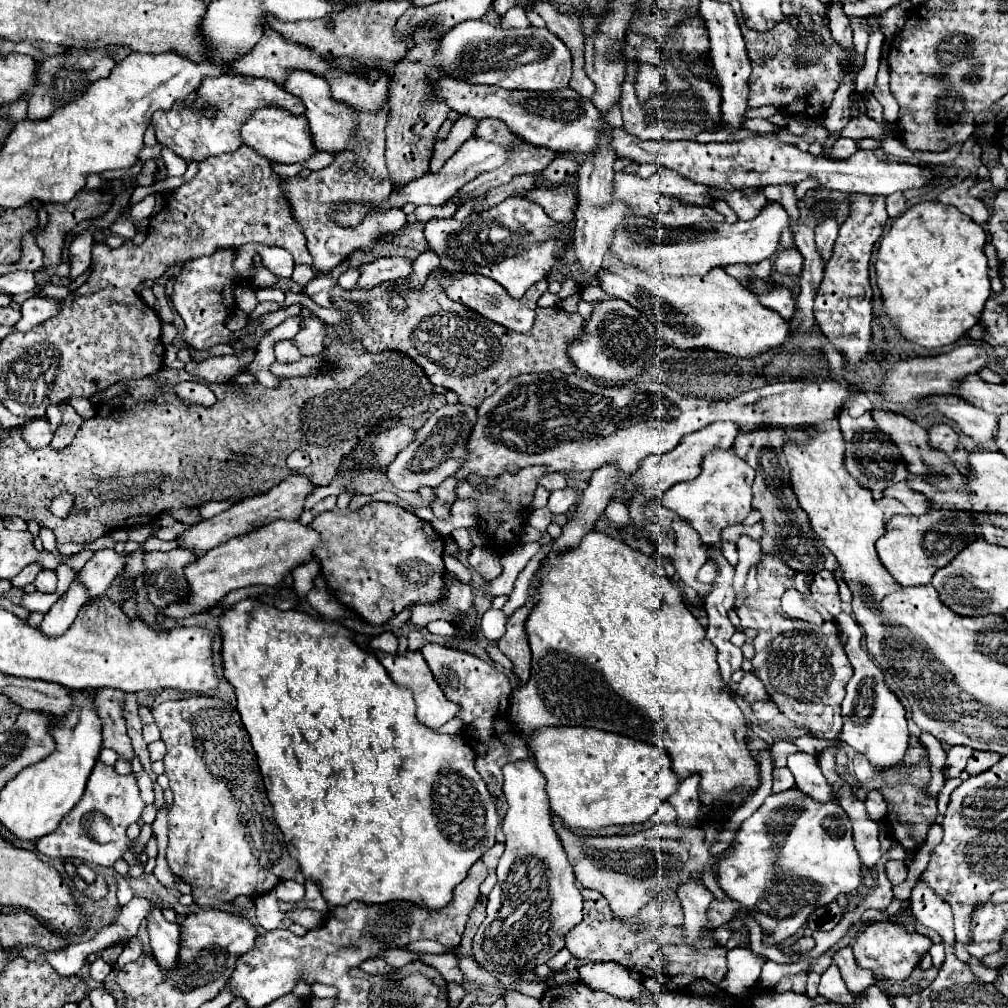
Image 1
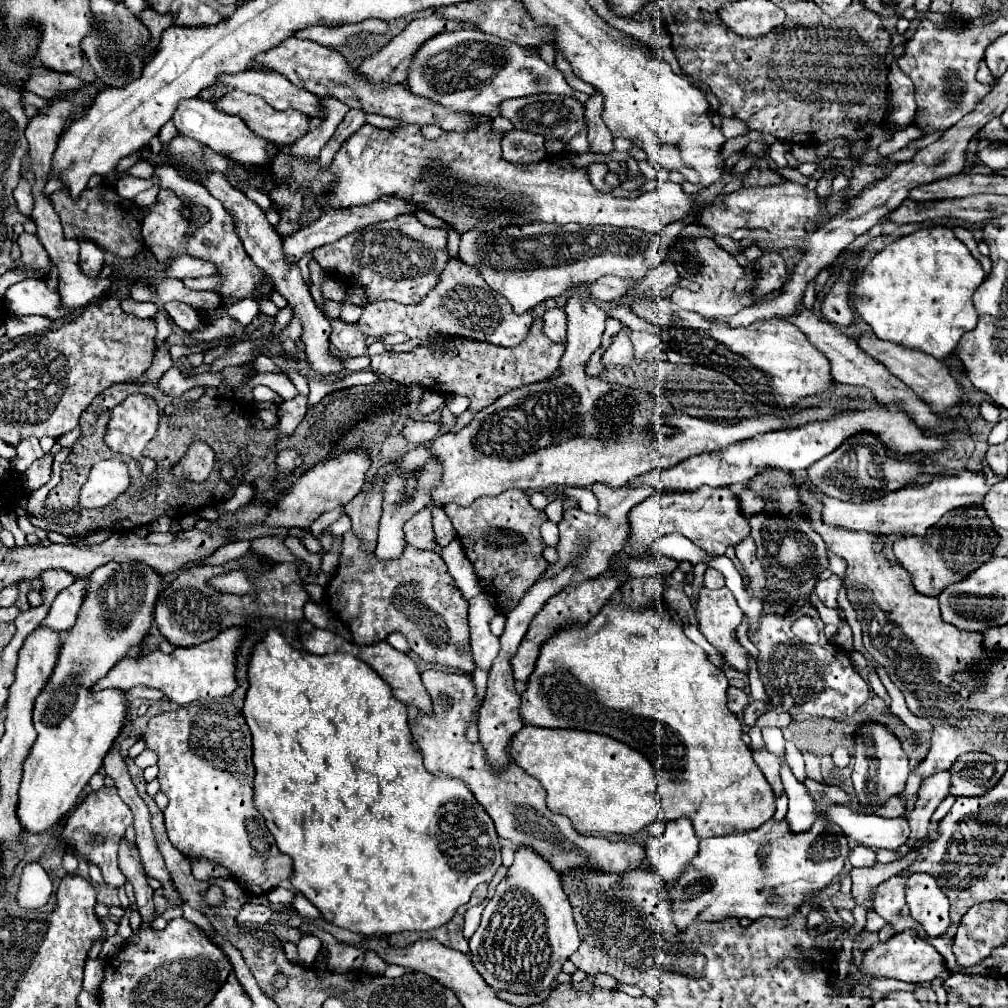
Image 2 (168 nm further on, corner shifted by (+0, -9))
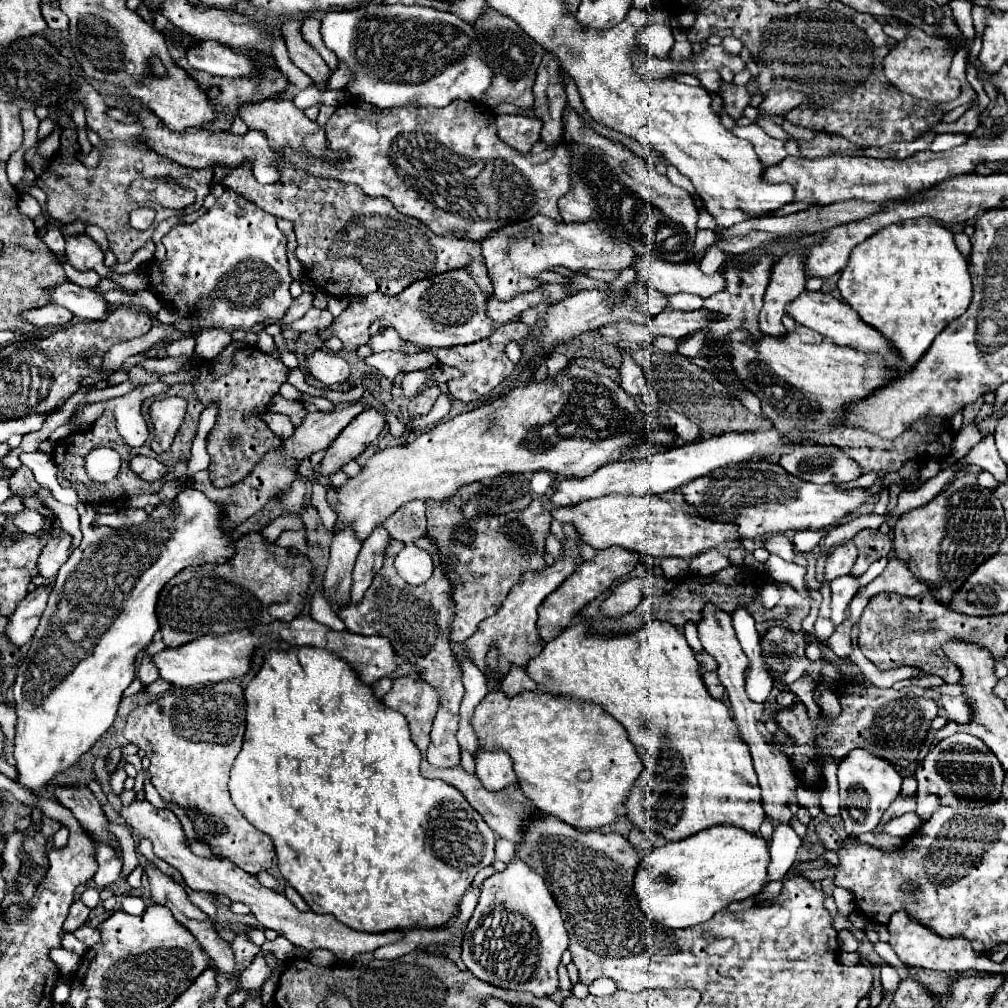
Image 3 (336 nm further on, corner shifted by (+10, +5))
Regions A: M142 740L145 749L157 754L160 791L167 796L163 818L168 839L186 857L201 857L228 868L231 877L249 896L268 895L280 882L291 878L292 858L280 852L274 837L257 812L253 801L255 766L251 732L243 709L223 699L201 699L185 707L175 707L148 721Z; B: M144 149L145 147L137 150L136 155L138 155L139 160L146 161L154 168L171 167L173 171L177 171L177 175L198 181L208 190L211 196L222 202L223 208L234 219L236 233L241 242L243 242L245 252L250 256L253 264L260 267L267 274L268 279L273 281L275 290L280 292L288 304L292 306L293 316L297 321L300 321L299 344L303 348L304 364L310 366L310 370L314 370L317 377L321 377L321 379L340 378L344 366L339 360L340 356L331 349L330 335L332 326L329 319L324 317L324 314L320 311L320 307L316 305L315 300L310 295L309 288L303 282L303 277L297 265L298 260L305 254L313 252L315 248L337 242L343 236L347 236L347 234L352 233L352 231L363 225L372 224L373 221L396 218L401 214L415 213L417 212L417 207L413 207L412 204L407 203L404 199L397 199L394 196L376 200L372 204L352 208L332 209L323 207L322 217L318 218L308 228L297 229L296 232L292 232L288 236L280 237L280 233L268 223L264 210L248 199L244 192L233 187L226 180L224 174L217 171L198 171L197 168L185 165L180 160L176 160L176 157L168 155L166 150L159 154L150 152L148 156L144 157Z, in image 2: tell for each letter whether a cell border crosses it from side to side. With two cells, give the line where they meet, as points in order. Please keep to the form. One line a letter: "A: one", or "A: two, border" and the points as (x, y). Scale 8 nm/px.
A: one
B: two, border (281, 237), (284, 259), (289, 264), (296, 264)

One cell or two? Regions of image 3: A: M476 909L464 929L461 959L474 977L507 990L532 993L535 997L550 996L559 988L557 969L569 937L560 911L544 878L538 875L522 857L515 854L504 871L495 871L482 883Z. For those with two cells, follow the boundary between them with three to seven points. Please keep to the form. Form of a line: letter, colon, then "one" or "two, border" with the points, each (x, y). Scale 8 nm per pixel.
A: one

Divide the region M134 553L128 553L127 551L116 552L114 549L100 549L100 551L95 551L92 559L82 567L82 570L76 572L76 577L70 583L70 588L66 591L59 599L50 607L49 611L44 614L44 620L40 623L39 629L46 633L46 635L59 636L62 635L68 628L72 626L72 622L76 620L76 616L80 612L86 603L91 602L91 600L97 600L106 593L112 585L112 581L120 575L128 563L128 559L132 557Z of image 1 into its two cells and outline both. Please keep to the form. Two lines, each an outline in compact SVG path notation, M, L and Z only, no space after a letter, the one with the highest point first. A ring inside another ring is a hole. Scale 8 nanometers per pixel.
M114 549L95 551L92 559L79 570L84 586L88 588L90 600L97 600L106 593L112 581L120 575L134 553L116 552Z
M76 572L70 588L44 614L39 629L46 635L59 636L72 626L76 616L86 603L91 602L88 588L84 586L82 577Z

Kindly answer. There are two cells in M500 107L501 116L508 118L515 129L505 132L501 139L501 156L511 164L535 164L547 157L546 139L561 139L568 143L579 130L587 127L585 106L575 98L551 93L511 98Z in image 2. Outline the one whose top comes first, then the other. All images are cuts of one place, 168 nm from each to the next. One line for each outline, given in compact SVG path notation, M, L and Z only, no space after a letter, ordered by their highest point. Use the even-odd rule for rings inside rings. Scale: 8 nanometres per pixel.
M539 93L533 96L511 98L500 107L501 116L508 118L515 129L524 129L544 136L544 139L561 139L568 143L579 130L587 127L584 117L585 106L575 98L551 93Z
M513 129L505 132L501 139L501 156L511 164L535 164L547 157L544 136Z

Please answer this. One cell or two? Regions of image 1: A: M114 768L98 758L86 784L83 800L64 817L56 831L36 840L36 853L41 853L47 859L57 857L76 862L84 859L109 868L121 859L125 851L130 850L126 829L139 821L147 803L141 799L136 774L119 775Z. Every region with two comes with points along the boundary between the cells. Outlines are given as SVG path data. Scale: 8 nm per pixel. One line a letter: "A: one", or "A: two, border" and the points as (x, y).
A: one

